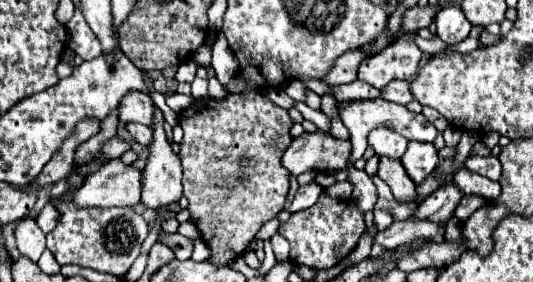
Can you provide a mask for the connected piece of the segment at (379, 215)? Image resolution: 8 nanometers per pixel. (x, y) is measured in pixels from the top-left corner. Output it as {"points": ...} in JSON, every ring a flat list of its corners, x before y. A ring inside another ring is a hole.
{"points":[[373,211,373,215,375,215,375,227,377,227,377,231,381,233,381,231,385,231,389,225,391,225,391,221,393,221,393,217,387,213,387,211]]}

